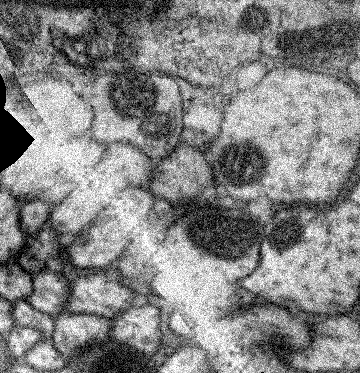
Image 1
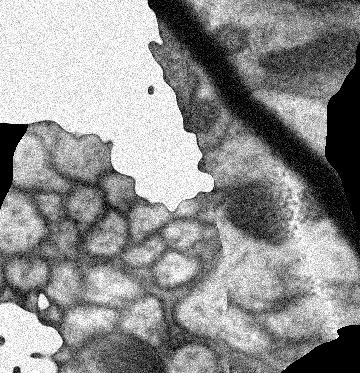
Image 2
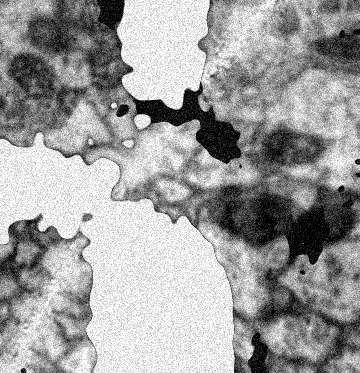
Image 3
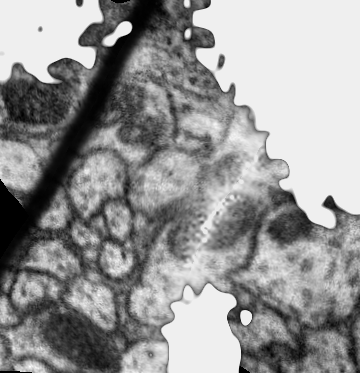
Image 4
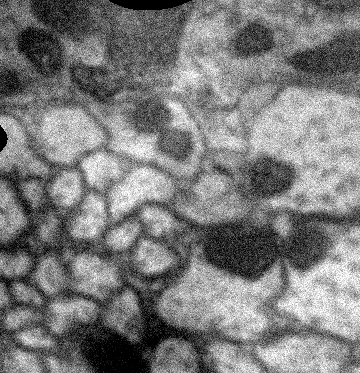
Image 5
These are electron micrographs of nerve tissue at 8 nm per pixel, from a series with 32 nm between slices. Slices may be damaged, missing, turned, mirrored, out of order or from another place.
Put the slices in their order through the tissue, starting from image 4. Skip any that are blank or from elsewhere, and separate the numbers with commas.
4, 1, 2, 5, 3

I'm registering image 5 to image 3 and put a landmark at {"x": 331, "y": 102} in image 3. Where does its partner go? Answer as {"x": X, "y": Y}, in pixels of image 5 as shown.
{"x": 307, "y": 124}

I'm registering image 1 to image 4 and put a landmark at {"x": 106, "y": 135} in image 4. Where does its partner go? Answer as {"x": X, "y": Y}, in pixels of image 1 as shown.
{"x": 127, "y": 128}

